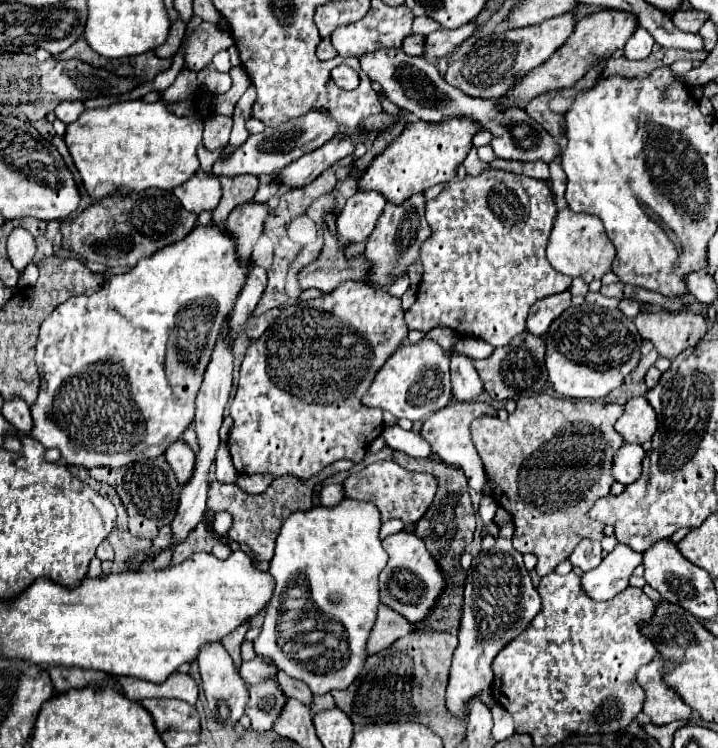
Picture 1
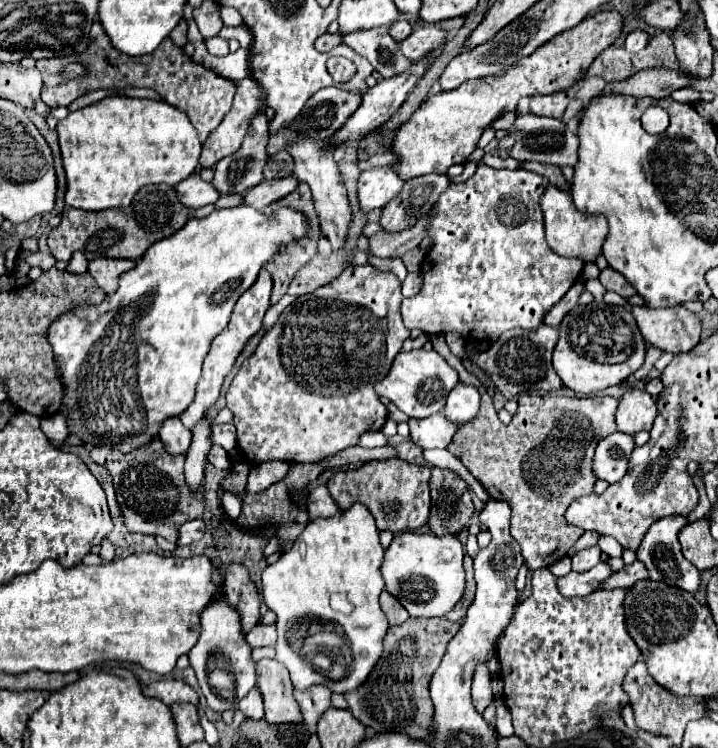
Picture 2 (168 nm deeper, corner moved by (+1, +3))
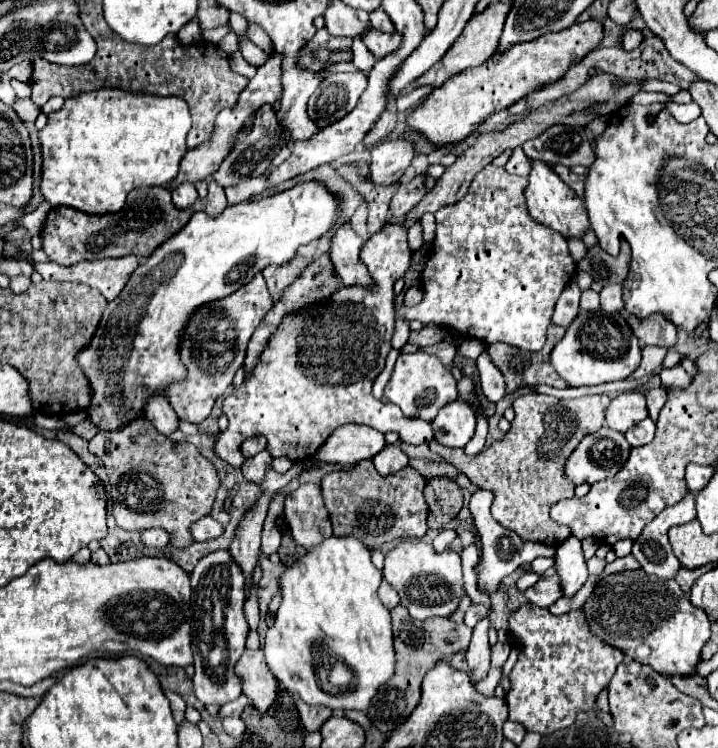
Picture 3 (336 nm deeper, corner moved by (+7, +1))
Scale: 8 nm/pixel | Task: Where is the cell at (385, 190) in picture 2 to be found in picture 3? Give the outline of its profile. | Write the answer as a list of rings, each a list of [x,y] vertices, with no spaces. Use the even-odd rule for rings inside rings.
[[[389,139],[371,149],[371,179],[377,185],[395,183],[417,155],[415,143],[409,139]]]

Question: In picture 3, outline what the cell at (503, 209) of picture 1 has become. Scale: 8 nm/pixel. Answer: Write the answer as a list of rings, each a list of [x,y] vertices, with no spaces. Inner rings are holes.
[[[487,165],[471,181],[471,187],[463,199],[453,205],[441,207],[437,217],[437,235],[433,253],[423,269],[425,297],[415,307],[403,307],[397,317],[407,321],[419,319],[423,325],[435,323],[451,327],[465,337],[479,339],[483,343],[503,341],[525,351],[539,351],[547,341],[547,329],[551,327],[553,307],[575,273],[575,261],[567,249],[567,239],[559,237],[553,229],[531,221],[525,205],[523,189],[527,177],[511,175],[505,167]]]

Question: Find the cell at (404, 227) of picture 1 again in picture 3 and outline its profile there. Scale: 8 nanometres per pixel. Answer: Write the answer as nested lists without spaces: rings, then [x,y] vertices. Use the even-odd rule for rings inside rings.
[[[423,175],[413,177],[411,181],[405,181],[395,197],[391,199],[391,213],[395,219],[403,219],[425,195],[425,185],[423,185]]]

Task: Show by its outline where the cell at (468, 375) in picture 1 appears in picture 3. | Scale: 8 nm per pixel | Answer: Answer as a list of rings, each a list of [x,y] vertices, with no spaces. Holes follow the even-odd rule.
[[[465,401],[447,403],[431,421],[433,439],[445,447],[465,447],[475,431],[475,415]]]

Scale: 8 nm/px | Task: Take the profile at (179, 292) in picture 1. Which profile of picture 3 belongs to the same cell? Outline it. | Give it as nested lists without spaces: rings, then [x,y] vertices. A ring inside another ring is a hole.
[[[321,181],[297,183],[295,187],[265,199],[229,205],[219,217],[195,213],[175,237],[165,241],[139,265],[139,269],[135,269],[121,295],[107,305],[93,341],[79,353],[79,365],[93,389],[93,401],[87,409],[93,423],[103,431],[115,431],[137,419],[151,395],[165,393],[169,383],[185,377],[185,367],[179,359],[179,337],[183,335],[191,313],[207,301],[235,293],[267,265],[283,265],[291,261],[301,245],[325,235],[337,223],[339,213],[341,201]]]

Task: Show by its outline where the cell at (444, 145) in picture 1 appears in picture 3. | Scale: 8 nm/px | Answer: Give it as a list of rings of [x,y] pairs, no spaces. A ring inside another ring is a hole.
[[[599,21],[575,23],[559,33],[545,33],[535,41],[525,41],[523,45],[513,45],[499,57],[489,57],[483,65],[475,69],[465,69],[455,77],[449,77],[443,87],[431,91],[431,95],[409,113],[407,123],[423,133],[431,143],[457,143],[467,135],[475,133],[479,125],[493,113],[507,109],[541,85],[559,81],[575,59],[593,51],[603,37],[603,27]]]

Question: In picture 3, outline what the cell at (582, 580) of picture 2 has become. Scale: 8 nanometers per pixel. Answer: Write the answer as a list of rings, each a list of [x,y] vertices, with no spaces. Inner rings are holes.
[[[557,575],[547,577],[547,579],[539,579],[533,587],[525,589],[523,595],[533,605],[549,607],[549,605],[553,605],[561,597],[561,581],[559,581]]]

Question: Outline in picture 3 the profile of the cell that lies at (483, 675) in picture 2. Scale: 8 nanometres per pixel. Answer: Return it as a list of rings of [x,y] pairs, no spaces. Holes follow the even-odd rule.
[[[483,617],[475,627],[473,627],[473,637],[471,643],[465,651],[467,655],[467,663],[471,667],[471,681],[473,685],[477,685],[489,671],[491,663],[489,663],[489,617]]]

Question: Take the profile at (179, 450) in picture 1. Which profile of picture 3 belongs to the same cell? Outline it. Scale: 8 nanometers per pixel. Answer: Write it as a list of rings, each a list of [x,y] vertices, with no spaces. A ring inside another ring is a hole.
[[[161,393],[159,397],[151,397],[151,401],[147,401],[147,409],[145,409],[145,419],[149,419],[155,429],[163,435],[171,435],[177,429],[177,415],[171,409],[171,403],[167,401],[167,397]]]

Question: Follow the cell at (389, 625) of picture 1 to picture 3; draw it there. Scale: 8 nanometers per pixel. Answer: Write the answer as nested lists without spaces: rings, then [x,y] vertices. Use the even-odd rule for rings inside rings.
[[[381,581],[379,599],[383,601],[383,605],[387,605],[387,609],[393,609],[395,605],[399,605],[399,595],[395,593],[393,585],[387,585],[387,581]]]

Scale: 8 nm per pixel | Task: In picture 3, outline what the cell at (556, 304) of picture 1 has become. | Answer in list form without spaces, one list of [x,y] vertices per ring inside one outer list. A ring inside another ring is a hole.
[[[571,281],[567,285],[567,289],[563,289],[557,305],[555,305],[555,313],[553,313],[553,323],[555,325],[571,325],[571,321],[579,315],[579,297],[581,297],[581,289],[575,281]]]

